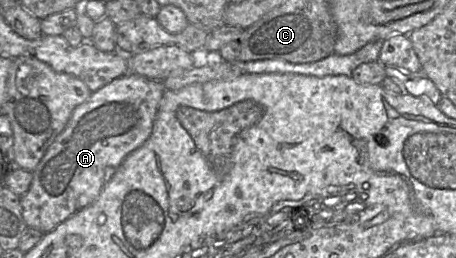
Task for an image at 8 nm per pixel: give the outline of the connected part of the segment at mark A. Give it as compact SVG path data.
M127 73L92 93L87 101L77 106L63 131L32 171L33 179L28 191L19 196L26 225L38 229L43 234L48 233L96 200L124 159L143 145L151 135L159 103L165 91L162 81Z

